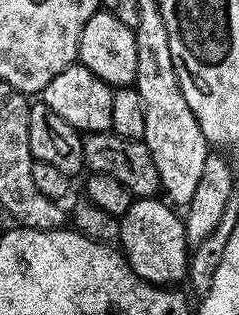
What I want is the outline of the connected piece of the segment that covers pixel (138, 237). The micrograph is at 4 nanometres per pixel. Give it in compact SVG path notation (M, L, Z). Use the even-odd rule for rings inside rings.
M157 196L139 197L131 200L128 211L120 218L118 241L120 242L120 249L124 254L126 261L132 267L132 271L136 271L136 275L140 279L144 279L152 285L170 287L175 283L178 283L174 281L180 279L182 281L183 278L187 276L192 249L189 244L186 246L186 237L188 241L187 222L185 220L182 222L181 219L173 213L175 210L171 208L165 200L162 200L163 202L158 200L159 198Z

